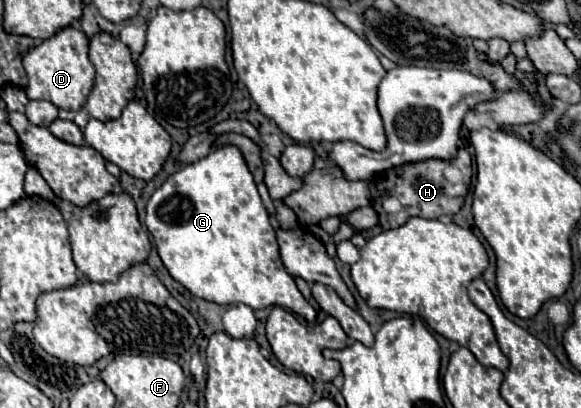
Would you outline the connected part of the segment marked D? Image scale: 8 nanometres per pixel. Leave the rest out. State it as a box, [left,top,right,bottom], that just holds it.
[24,26,94,110]

